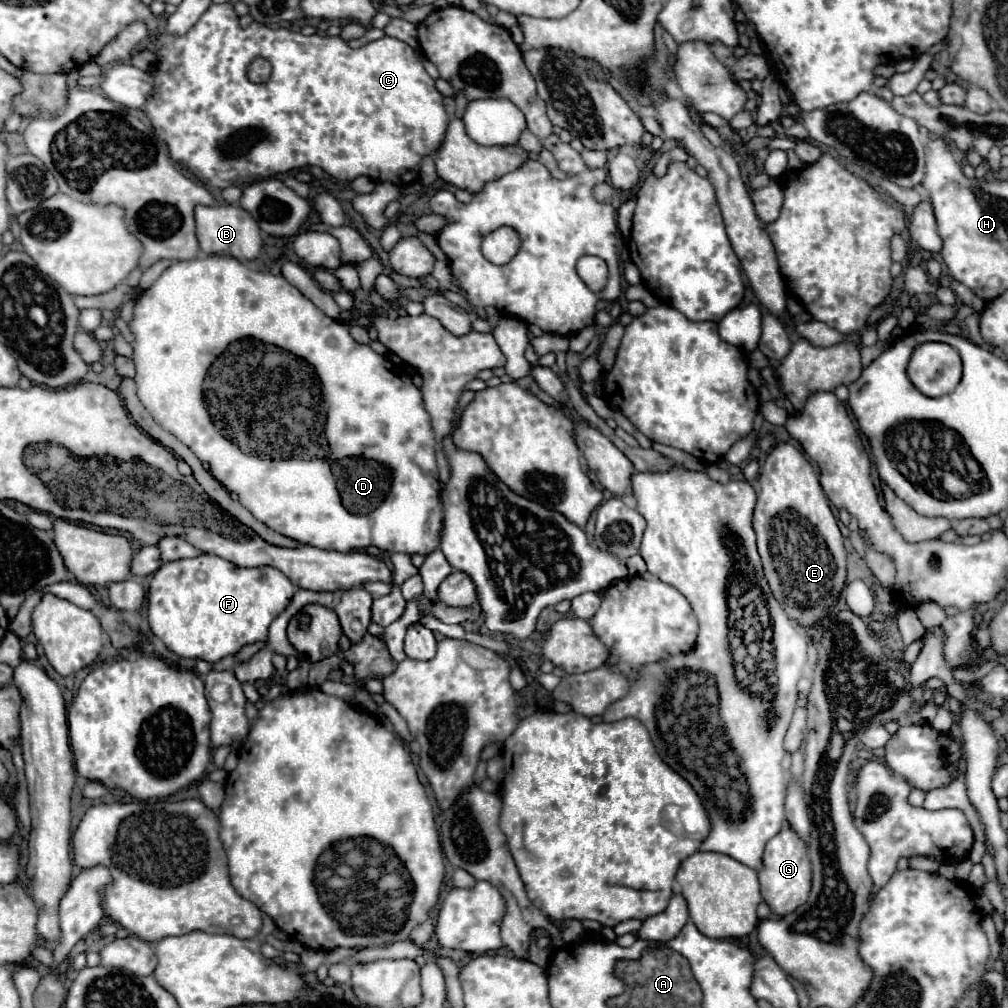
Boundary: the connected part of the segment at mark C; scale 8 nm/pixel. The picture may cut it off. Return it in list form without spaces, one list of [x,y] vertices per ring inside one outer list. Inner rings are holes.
[[[221,3],[221,5],[211,5],[203,17],[193,25],[193,29],[189,29],[189,33],[181,35],[181,37],[173,37],[173,35],[159,35],[157,37],[157,45],[159,45],[159,55],[161,61],[159,65],[153,67],[151,77],[155,81],[155,95],[145,103],[145,113],[151,119],[151,125],[157,133],[157,137],[161,137],[167,147],[169,147],[169,155],[171,159],[183,163],[201,183],[209,185],[209,187],[231,187],[231,185],[249,185],[253,181],[259,179],[269,179],[273,173],[285,173],[291,169],[301,169],[307,165],[313,167],[321,167],[325,173],[329,173],[333,179],[343,181],[343,183],[351,183],[355,177],[365,175],[373,181],[391,181],[391,183],[411,183],[419,177],[421,173],[421,161],[427,155],[433,155],[439,147],[441,141],[445,139],[445,131],[449,125],[449,117],[443,109],[443,95],[435,89],[435,81],[425,73],[419,55],[415,53],[415,49],[411,49],[407,43],[393,39],[393,37],[381,37],[377,41],[371,41],[359,49],[351,49],[341,37],[321,37],[321,35],[311,35],[305,37],[301,33],[293,33],[289,29],[269,29],[261,23],[251,23],[249,27],[239,27],[239,17],[233,11],[231,3]],[[263,57],[271,63],[271,77],[265,83],[253,83],[247,77],[249,65],[257,59]]]

